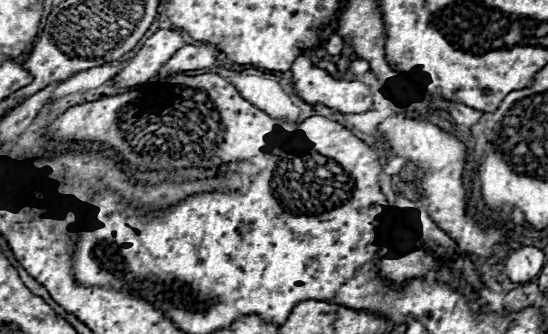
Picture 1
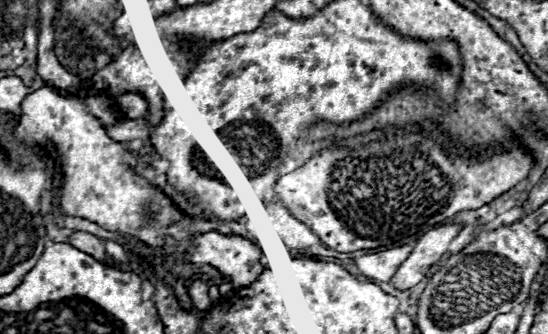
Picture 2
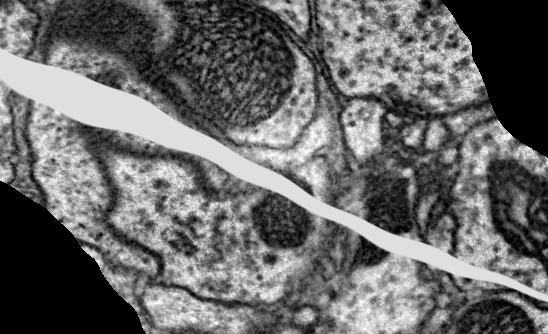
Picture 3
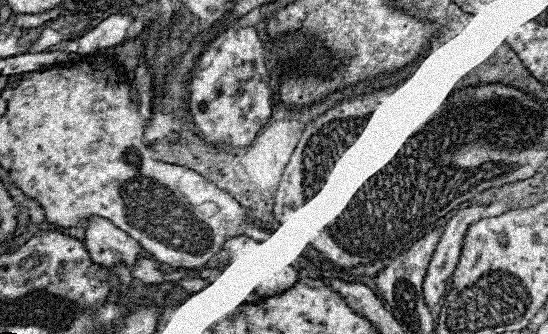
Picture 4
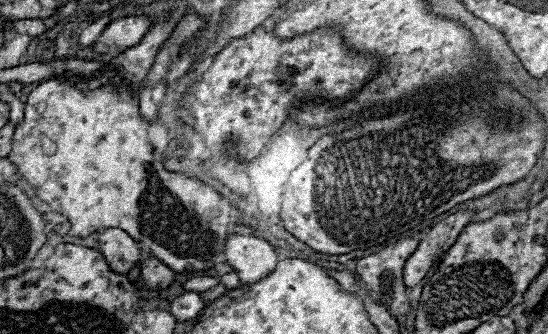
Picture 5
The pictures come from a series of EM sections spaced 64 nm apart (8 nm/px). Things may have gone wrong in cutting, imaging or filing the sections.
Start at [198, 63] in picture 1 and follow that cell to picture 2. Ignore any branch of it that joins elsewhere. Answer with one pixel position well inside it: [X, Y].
[381, 265]

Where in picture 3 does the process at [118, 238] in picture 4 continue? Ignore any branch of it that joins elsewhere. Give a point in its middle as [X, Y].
[439, 237]

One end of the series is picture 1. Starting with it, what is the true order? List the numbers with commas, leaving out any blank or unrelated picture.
1, 2, 3, 5, 4

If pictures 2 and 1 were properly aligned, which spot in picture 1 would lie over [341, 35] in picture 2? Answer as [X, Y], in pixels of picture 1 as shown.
[211, 287]

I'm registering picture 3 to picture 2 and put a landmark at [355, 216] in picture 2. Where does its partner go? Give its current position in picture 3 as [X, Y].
[275, 67]

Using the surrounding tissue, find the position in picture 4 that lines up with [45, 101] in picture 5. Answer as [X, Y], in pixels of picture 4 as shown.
[30, 88]

